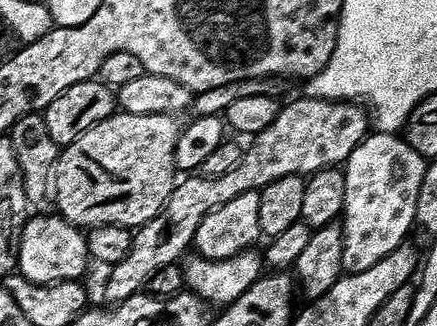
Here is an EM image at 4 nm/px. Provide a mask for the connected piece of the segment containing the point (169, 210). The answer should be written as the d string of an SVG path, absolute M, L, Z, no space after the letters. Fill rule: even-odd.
M299 95L295 101L283 104L274 122L264 131L253 134L251 141L254 142L243 148L240 163L236 163L232 171L215 177L183 176L186 178L175 184L162 210L151 221L133 230L128 255L111 267L104 290L106 301L117 303L133 293L143 292L148 279L152 279L160 267L175 264L187 252L185 249L193 246L196 227L200 227L200 219L204 219L208 211L228 203L228 199L236 199L236 195L241 193L261 191L276 179L288 175L311 175L322 169L341 166L371 129L371 118L357 101L329 101Z

